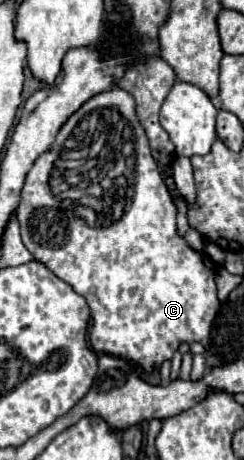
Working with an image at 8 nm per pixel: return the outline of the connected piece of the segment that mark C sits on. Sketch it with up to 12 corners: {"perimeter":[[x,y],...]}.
{"perimeter":[[133,95],[27,175],[23,243],[145,371],[209,339],[217,265],[177,231]]}

